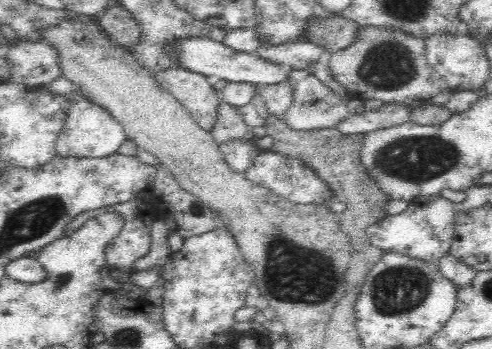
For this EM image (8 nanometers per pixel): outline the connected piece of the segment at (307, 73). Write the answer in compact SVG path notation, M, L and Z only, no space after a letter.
M292 69L287 75L286 81L292 87L293 98L288 110L280 117L290 128L294 130L334 128L342 118L348 116L347 99L336 95L309 69Z

